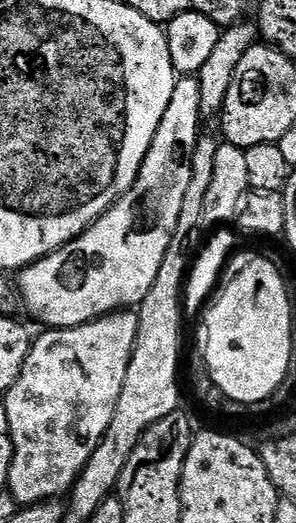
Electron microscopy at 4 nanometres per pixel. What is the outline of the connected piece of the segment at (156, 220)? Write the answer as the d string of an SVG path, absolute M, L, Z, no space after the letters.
M181 76L174 87L174 95L170 95L166 115L162 115L162 123L158 123L158 131L150 143L150 151L146 151L146 159L138 171L136 182L85 233L78 235L58 251L19 270L18 288L25 314L28 312L34 320L41 321L48 329L73 329L88 321L97 321L107 313L128 311L140 306L146 295L150 295L154 279L158 279L162 259L166 259L166 247L170 247L174 227L178 227L178 215L190 187L194 147L202 132L200 124L202 118L196 77Z

